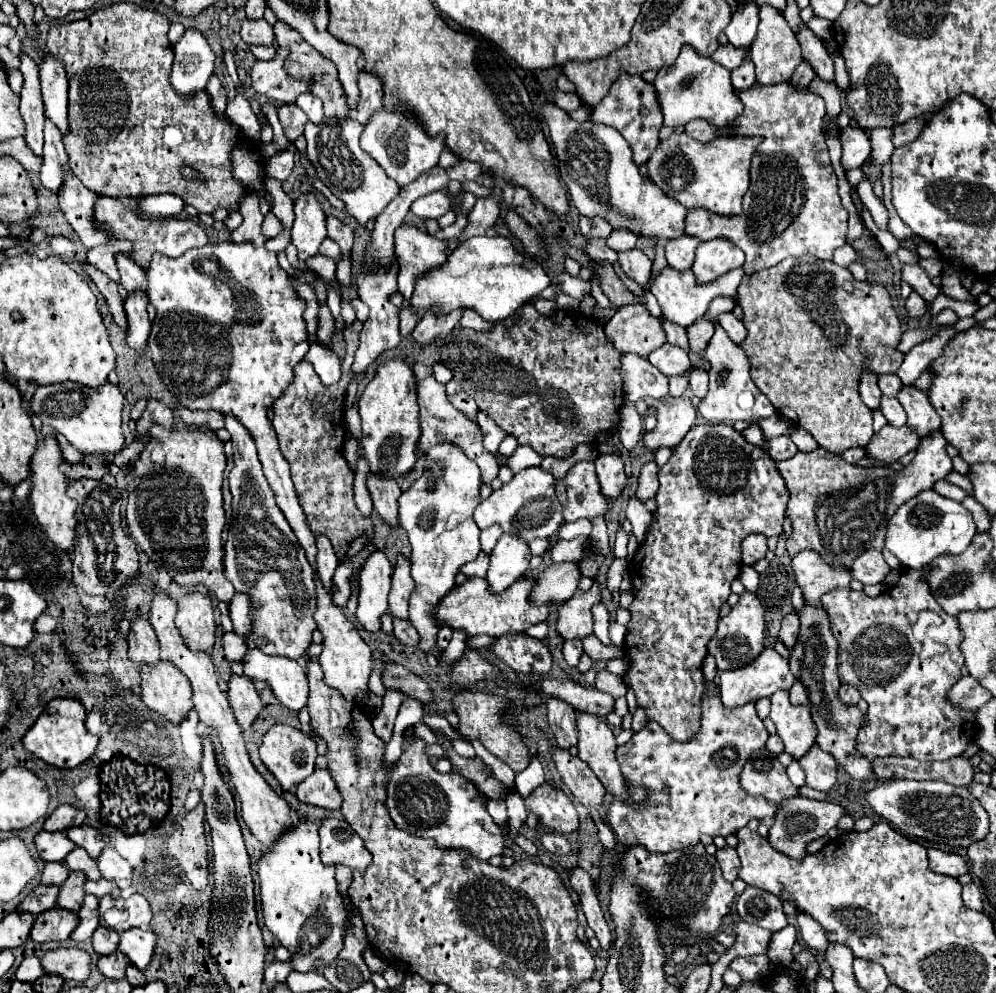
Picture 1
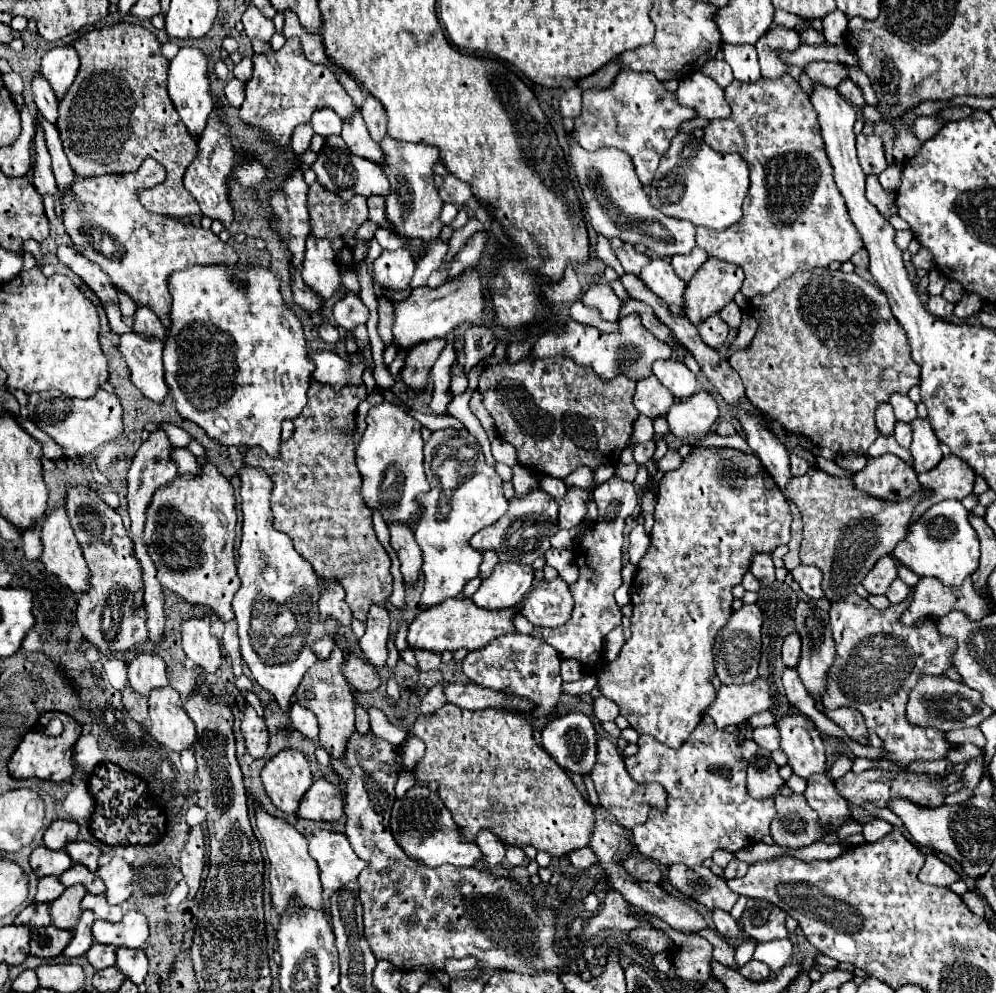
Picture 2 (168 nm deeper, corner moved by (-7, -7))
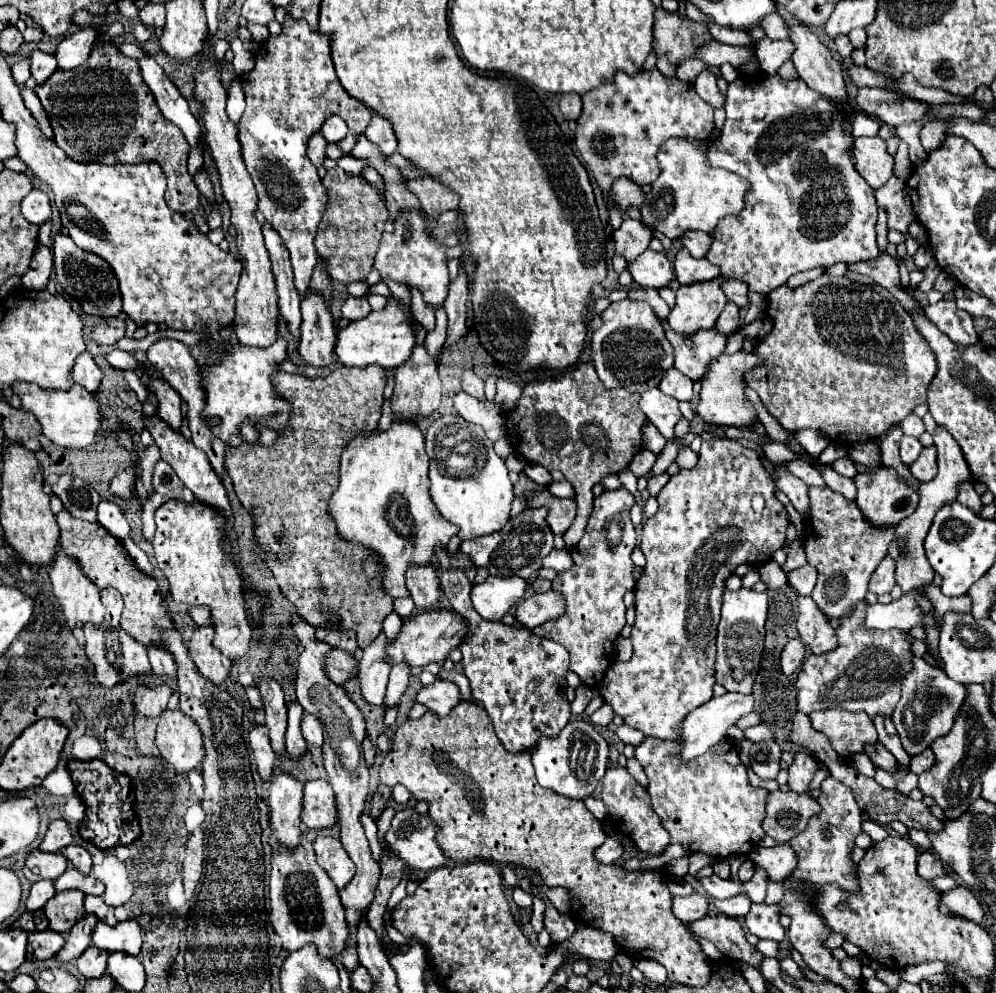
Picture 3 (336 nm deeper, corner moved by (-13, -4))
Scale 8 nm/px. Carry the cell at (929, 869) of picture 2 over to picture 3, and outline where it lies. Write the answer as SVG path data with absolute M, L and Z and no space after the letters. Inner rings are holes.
M923 851L923 853L919 855L917 873L919 873L923 879L927 879L927 881L937 879L937 877L947 877L947 875L949 875L949 873L945 871L941 859L937 859L937 855L935 855L935 853L929 853L929 851Z

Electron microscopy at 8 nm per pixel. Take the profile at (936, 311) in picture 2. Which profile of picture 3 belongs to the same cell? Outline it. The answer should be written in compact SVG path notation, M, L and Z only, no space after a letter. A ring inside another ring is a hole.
M943 299L943 301L935 303L935 305L927 305L925 313L955 343L973 345L979 339L977 333L975 333L975 329L973 329L971 315L967 311L957 309L955 301Z

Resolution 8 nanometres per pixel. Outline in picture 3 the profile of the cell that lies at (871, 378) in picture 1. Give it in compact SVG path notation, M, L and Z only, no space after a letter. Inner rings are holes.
M893 425L887 431L887 435L881 437L881 465L887 465L887 467L897 469L897 473L903 479L911 481L913 487L919 487L921 483L913 481L909 467L905 463L901 463L901 459L899 459L899 441L901 441L901 437L903 437L903 433L901 433L901 427L899 425Z

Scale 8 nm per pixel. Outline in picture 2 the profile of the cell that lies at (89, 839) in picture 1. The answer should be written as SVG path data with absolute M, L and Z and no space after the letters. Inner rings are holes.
M71 842L71 844L67 844L63 850L69 854L69 858L71 858L75 864L83 864L83 866L87 866L87 870L91 870L91 872L95 872L95 870L99 868L97 858L101 856L101 852L99 852L97 846L89 844L89 842Z

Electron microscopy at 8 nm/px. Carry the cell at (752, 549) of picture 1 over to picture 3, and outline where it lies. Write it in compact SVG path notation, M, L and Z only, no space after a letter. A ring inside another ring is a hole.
M773 559L759 567L759 575L761 575L761 581L763 581L769 589L779 589L779 587L783 587L783 585L787 583L787 575L783 573L781 565L775 563Z

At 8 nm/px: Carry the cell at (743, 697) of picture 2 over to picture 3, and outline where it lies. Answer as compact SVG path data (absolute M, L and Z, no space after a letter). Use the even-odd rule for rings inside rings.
M725 693L721 697L713 697L701 707L697 707L693 713L687 715L683 723L683 759L693 759L703 755L707 749L711 749L715 743L727 737L727 729L735 725L743 715L753 711L753 695L743 695L743 693Z

